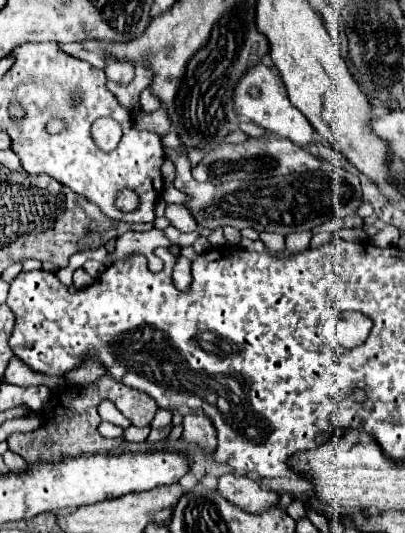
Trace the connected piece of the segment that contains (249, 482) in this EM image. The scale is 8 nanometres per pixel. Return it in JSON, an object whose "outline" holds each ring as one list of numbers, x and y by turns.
{"outline":[[227,473,219,479,217,491,235,507,247,513,265,513,267,509,273,509,279,503,277,493,263,491,257,481,233,473]]}

